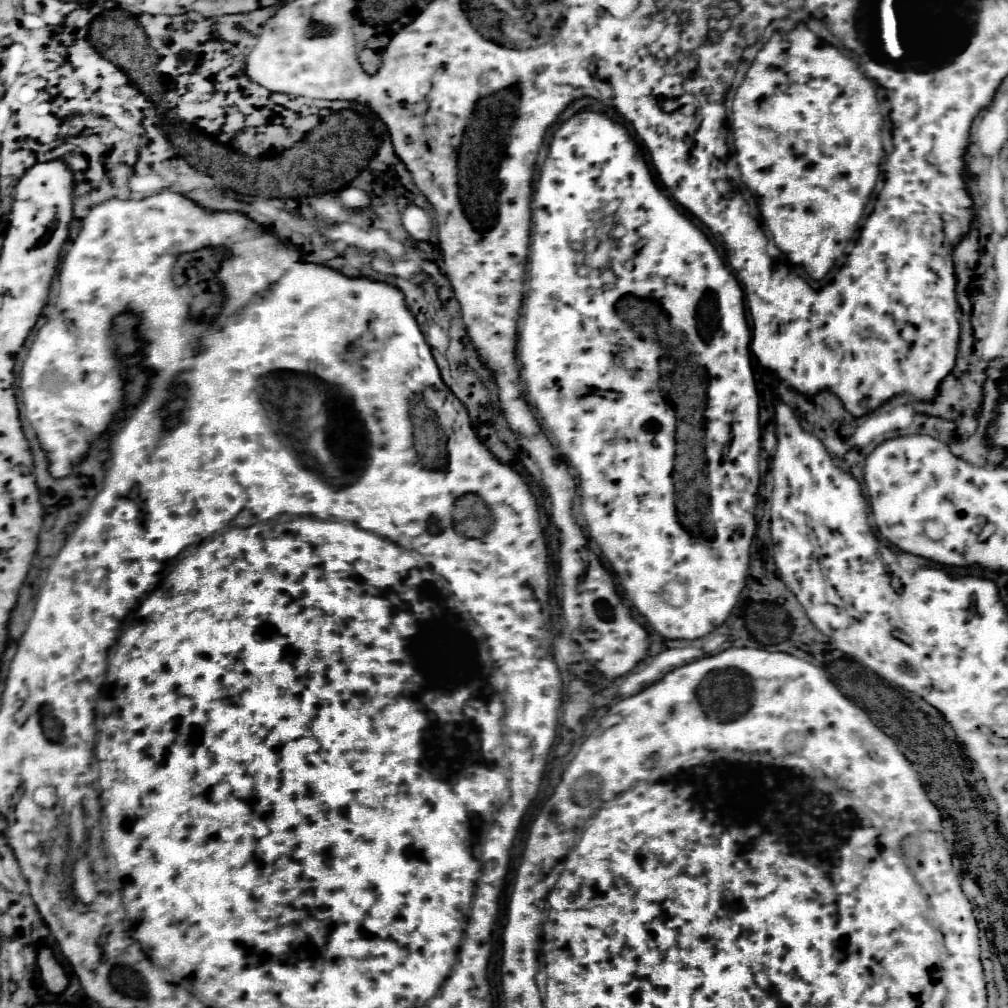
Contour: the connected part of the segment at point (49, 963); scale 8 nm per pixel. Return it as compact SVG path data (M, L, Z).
M42 947L38 951L38 967L40 967L40 973L42 973L42 979L48 987L50 993L60 993L66 989L68 985L68 977L64 973L64 969L60 967L60 963L54 959L52 951Z

